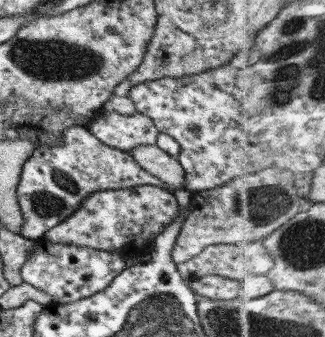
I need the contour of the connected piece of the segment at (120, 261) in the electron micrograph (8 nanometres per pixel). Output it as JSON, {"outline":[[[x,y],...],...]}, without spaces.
{"outline":[[[37,238],[34,247],[36,249],[21,269],[23,280],[50,294],[52,302],[59,304],[89,298],[105,290],[112,284],[113,279],[128,267],[126,260],[127,256],[131,255],[130,252],[109,252],[74,244],[57,244],[44,238]]]}

